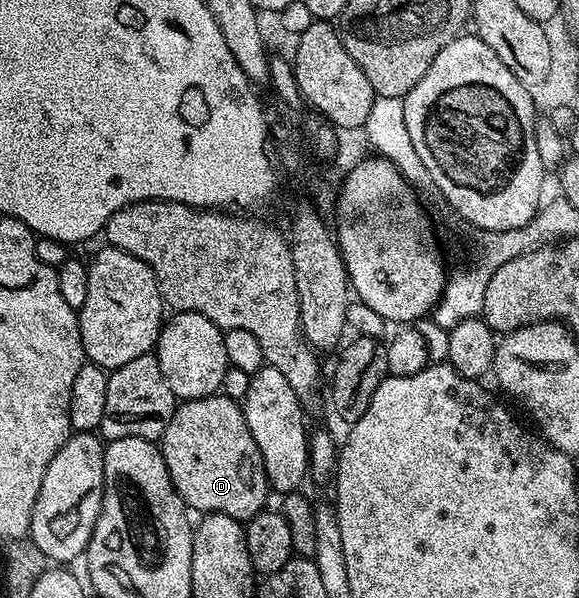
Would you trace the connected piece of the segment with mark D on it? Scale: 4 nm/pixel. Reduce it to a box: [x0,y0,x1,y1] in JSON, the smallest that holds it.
[158,392,270,520]

